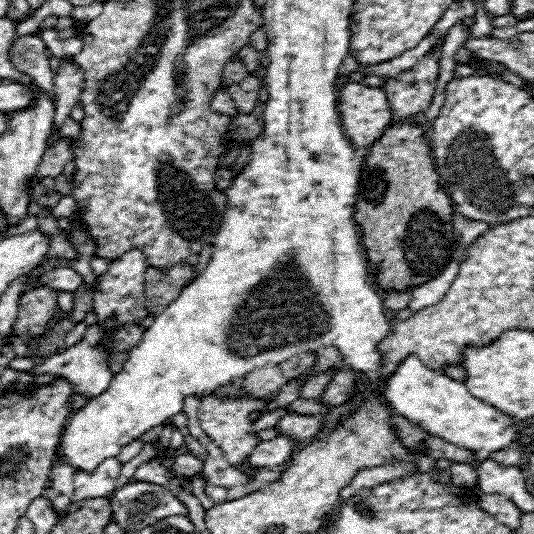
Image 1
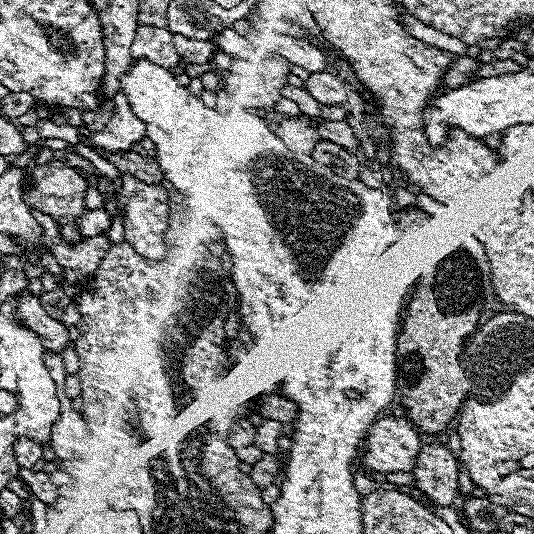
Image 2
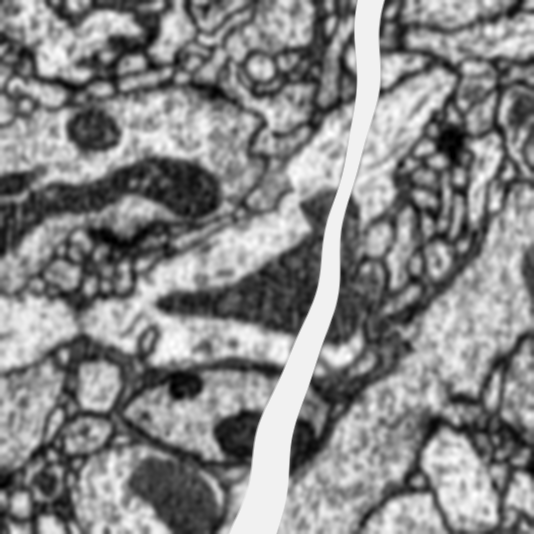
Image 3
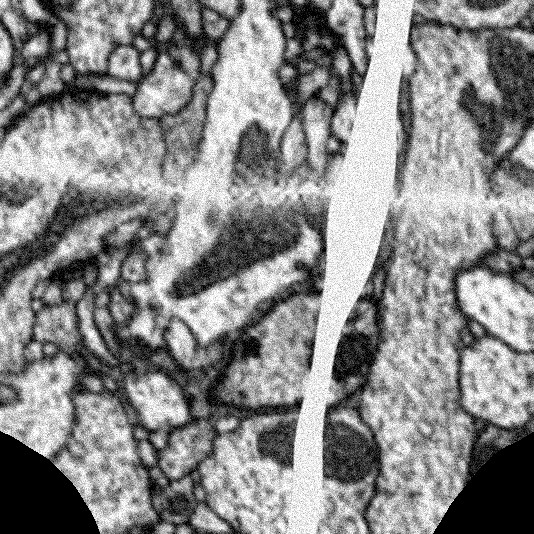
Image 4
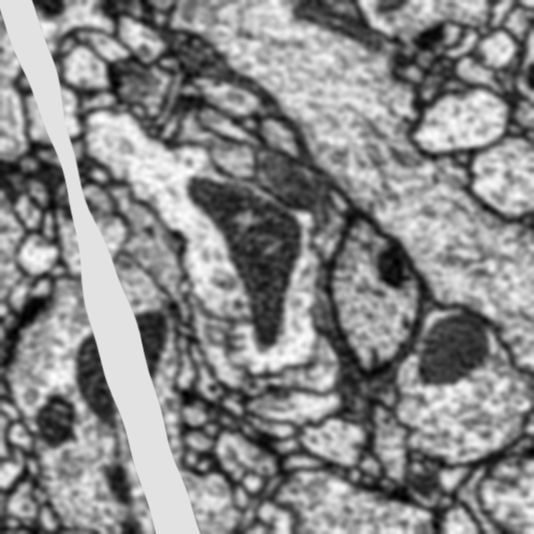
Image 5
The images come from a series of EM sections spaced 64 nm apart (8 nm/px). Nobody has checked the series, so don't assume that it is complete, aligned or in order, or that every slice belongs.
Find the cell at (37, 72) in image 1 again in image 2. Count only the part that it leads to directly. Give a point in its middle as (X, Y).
(27, 452)

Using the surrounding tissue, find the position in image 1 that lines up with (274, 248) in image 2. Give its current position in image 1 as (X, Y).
(251, 267)

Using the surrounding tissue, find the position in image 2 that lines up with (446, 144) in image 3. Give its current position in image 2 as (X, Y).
(208, 80)

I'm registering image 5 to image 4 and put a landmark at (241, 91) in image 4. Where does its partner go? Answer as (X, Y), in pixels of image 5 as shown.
(148, 174)

